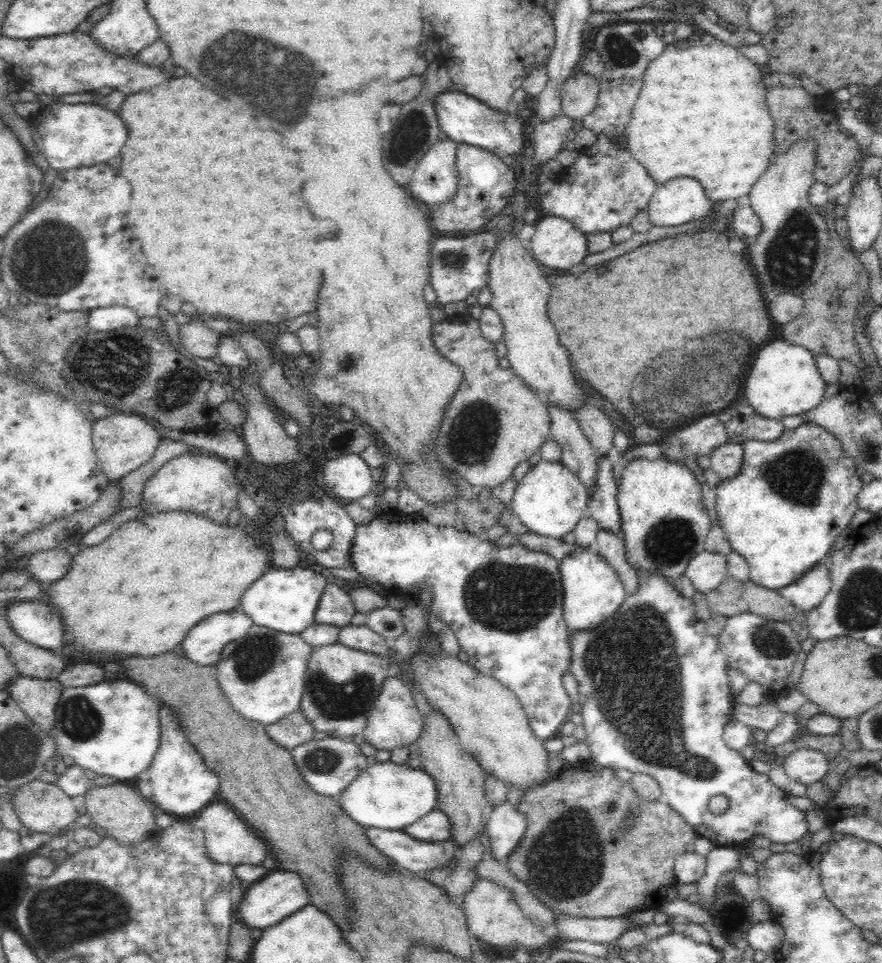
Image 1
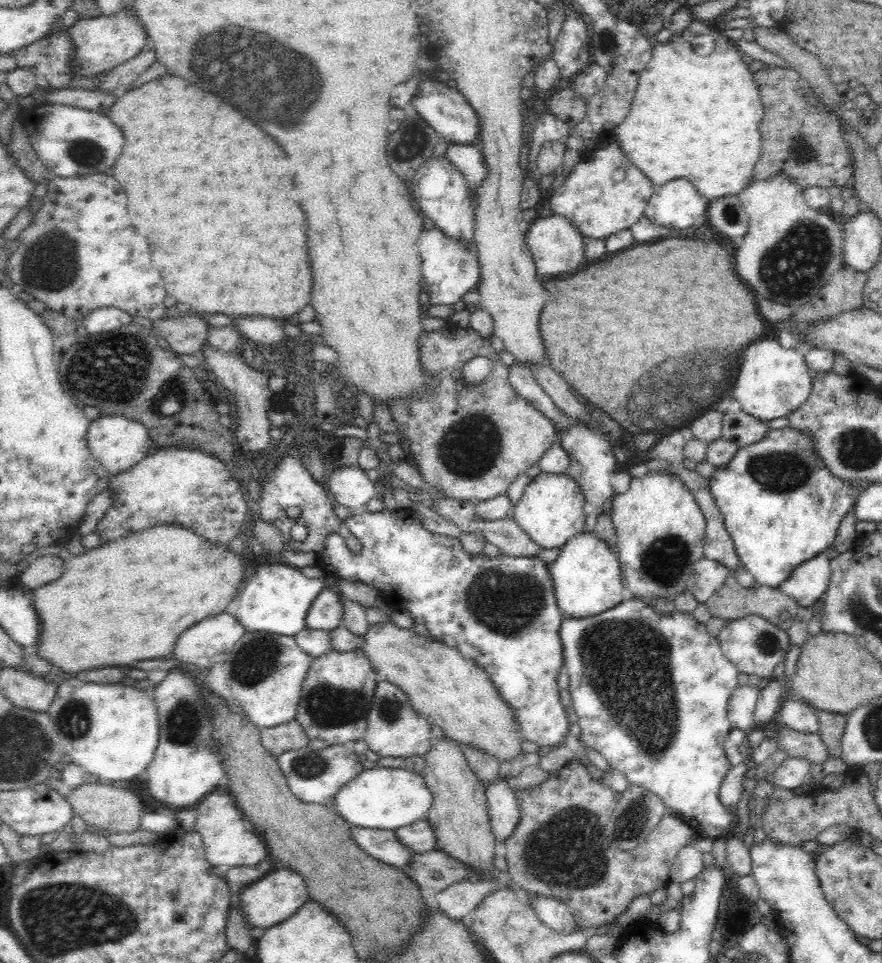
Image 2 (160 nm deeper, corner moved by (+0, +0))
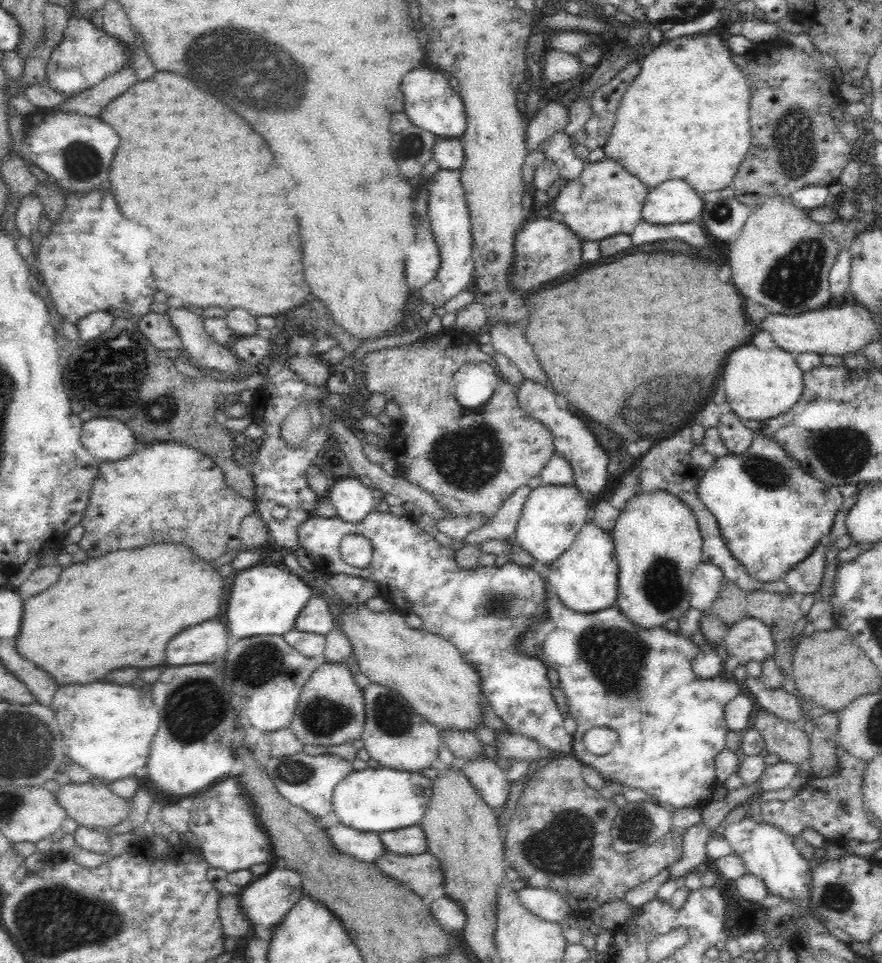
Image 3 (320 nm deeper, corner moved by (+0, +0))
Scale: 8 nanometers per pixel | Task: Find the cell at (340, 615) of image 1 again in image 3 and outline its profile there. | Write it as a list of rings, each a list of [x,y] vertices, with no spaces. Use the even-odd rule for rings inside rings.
[[[315,593],[310,597],[294,622],[296,630],[323,635],[327,635],[333,629],[333,625],[334,619],[322,593]]]

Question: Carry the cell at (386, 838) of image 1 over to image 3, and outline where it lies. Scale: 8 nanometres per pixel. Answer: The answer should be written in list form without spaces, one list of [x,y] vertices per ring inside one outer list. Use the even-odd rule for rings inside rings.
[[[342,823],[324,829],[334,848],[360,861],[372,863],[376,856],[382,856],[387,851],[377,832],[359,831]]]

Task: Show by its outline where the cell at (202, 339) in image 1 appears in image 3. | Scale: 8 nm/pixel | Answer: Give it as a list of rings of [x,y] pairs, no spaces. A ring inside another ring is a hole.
[[[148,312],[148,314],[139,317],[136,324],[154,348],[163,351],[174,348],[181,350],[180,337],[174,331],[174,327],[170,325],[166,313]]]

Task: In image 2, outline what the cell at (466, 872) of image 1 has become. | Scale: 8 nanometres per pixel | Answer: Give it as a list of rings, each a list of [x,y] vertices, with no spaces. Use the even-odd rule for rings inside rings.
[[[464,879],[441,890],[435,897],[438,911],[442,911],[449,920],[460,922],[464,916],[496,889],[508,888],[508,882],[472,881]]]

